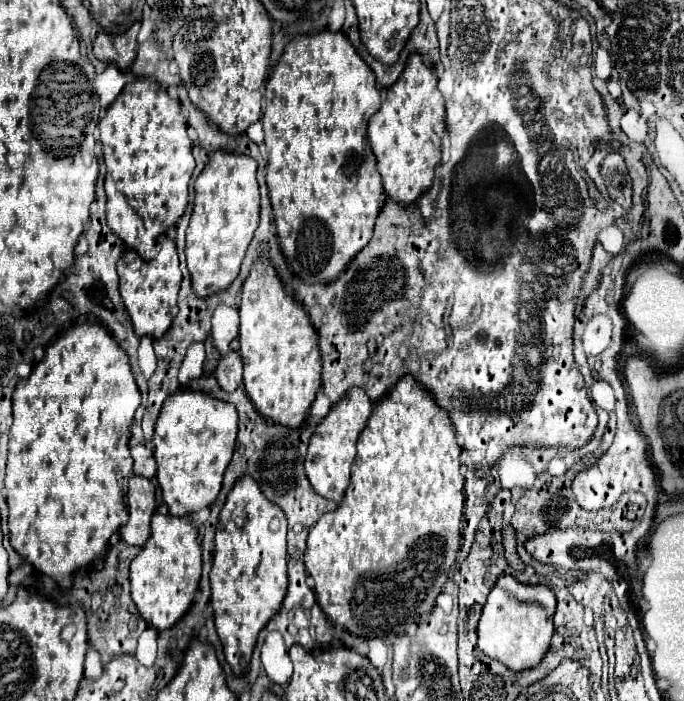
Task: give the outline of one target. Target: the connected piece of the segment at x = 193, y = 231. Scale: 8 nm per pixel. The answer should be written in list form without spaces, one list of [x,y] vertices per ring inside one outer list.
[[[216,150],[210,154],[206,168],[200,172],[194,184],[194,210],[190,216],[190,226],[186,230],[186,260],[192,276],[192,288],[196,296],[210,296],[228,288],[240,272],[246,248],[258,228],[260,214],[260,192],[256,182],[256,160],[244,154],[232,154],[226,150]]]

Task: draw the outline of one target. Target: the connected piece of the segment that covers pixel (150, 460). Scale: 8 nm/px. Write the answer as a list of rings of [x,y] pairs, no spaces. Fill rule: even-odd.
[[[134,444],[130,448],[130,454],[134,458],[134,474],[144,478],[152,478],[156,474],[156,462],[150,448],[146,448],[144,444]]]

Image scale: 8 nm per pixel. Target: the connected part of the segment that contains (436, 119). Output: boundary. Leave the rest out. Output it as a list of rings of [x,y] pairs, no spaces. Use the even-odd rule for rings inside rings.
[[[418,52],[408,56],[406,68],[388,88],[380,110],[370,118],[368,140],[378,160],[378,172],[384,182],[384,192],[400,202],[412,204],[424,194],[434,178],[434,168],[440,162],[440,142],[446,126],[444,98],[438,90],[438,78],[430,66],[424,64]]]

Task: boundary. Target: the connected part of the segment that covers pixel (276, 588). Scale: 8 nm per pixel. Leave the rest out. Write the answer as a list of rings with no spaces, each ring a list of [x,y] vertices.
[[[242,476],[236,480],[232,492],[228,492],[228,500],[220,512],[220,520],[216,524],[214,538],[214,564],[210,570],[210,588],[212,588],[212,608],[216,620],[216,632],[222,640],[226,660],[236,676],[248,670],[248,662],[252,656],[252,648],[256,644],[258,632],[266,626],[266,622],[278,612],[282,598],[286,594],[288,578],[286,578],[286,516],[280,506],[266,500],[260,492],[260,486],[250,476]]]

